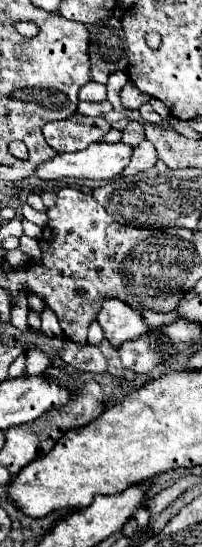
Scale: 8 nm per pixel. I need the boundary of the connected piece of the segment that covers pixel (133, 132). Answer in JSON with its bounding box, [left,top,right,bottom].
[122,120,144,146]

